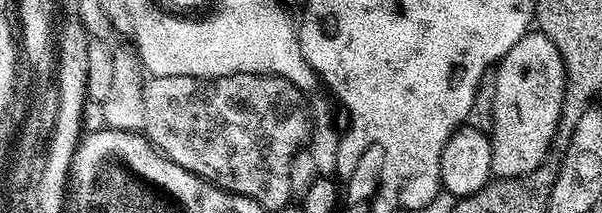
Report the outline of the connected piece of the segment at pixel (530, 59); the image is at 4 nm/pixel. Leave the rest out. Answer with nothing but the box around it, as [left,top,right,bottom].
[489,31,566,178]

